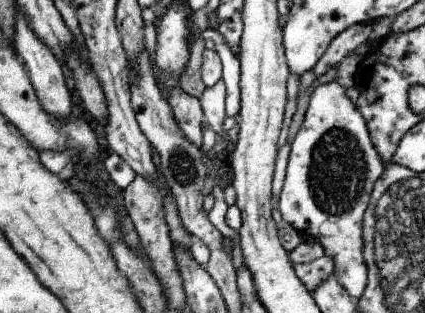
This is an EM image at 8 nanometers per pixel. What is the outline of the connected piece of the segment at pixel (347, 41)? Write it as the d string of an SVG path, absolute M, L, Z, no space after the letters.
M372 23L353 25L338 34L327 47L325 54L312 68L317 78L325 74L333 66L337 66L343 58L372 38Z

